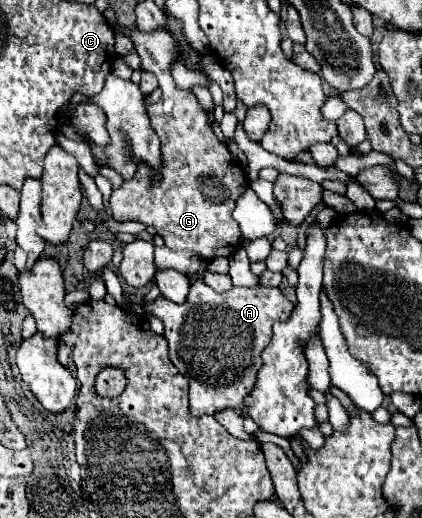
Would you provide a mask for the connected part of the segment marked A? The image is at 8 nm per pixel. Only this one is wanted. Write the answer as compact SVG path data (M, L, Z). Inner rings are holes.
M198 278L192 282L188 300L184 304L174 304L164 296L158 296L152 302L142 302L142 308L146 318L156 316L158 320L162 320L166 330L164 338L170 344L170 360L190 384L190 412L192 416L204 416L216 414L224 408L234 408L244 402L244 398L250 394L250 388L254 386L258 368L262 366L260 354L262 348L270 342L272 324L278 320L288 320L294 304L284 298L280 288L232 288L218 294Z

